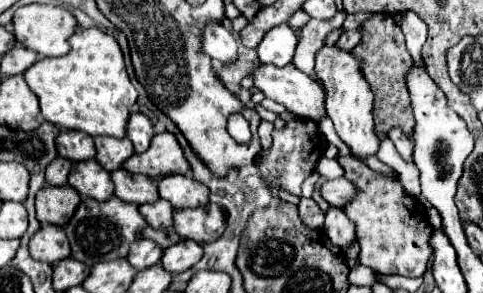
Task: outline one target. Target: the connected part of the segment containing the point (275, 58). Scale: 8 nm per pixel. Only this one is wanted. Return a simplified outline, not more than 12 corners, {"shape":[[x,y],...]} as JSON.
{"shape":[[287,23],[263,37],[257,53],[263,63],[291,63],[295,31]]}

